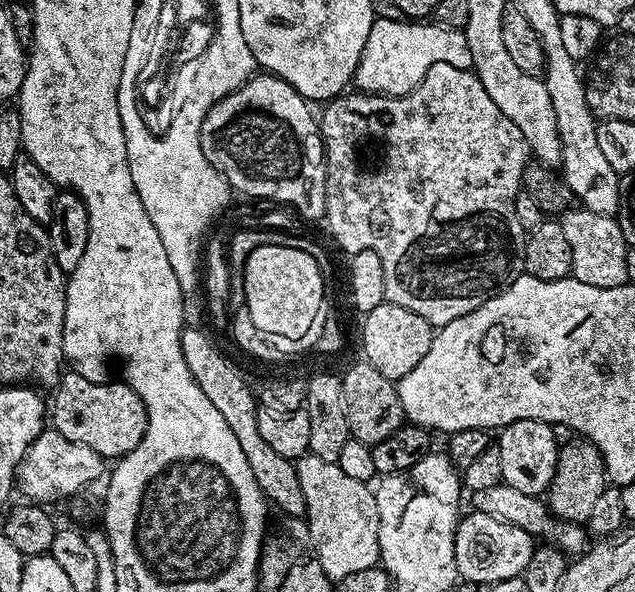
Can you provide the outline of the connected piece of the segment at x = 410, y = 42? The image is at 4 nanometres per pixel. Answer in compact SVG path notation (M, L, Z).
M377 18L370 29L354 83L361 92L374 95L406 95L414 90L434 65L449 63L458 69L472 66L470 49L463 30L432 21L384 20Z

